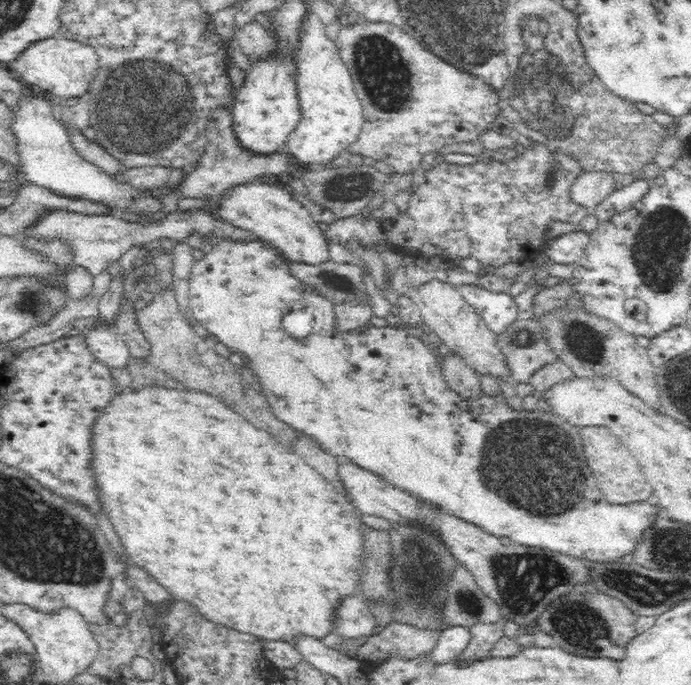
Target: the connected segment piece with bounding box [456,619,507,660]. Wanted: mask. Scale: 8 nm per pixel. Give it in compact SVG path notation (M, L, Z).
M500 620L494 623L479 623L470 627L472 640L468 648L464 650L456 659L457 660L476 660L476 658L486 658L490 650L498 643L504 641L504 625L507 620Z

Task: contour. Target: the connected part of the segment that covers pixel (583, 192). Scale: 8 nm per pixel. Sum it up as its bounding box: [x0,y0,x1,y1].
[571,172,616,208]

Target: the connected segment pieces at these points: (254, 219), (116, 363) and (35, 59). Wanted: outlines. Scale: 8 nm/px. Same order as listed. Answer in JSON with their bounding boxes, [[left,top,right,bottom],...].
[[216,180,331,265],[83,326,133,369],[11,36,99,100]]

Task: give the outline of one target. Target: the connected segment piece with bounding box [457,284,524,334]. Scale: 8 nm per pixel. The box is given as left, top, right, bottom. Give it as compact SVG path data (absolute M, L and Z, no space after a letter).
M464 284L457 289L497 334L523 316L518 312L518 305L522 304L524 300L519 298L517 302L514 302L514 297L510 296L509 292L490 292L478 284Z

